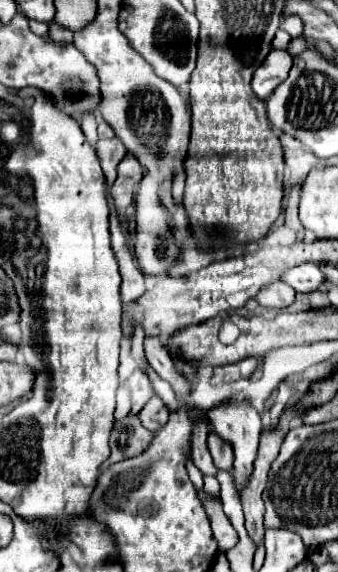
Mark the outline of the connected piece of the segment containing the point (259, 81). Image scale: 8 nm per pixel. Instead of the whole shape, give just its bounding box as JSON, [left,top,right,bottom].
[251,50,293,100]

